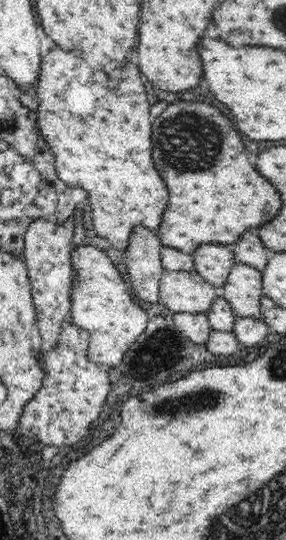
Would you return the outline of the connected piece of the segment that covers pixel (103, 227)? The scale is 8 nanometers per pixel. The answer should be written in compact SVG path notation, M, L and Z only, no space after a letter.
M59 45L41 58L40 63L41 78L37 80L39 114L35 132L39 133L45 148L51 149L52 164L55 164L59 180L87 191L98 239L119 253L125 252L135 227L145 226L153 233L159 231L159 222L167 206L167 186L151 158L151 116L145 88L141 86L139 94L123 94L127 90L121 90L103 70L93 70L79 51L63 50Z

